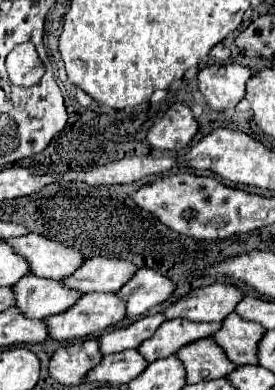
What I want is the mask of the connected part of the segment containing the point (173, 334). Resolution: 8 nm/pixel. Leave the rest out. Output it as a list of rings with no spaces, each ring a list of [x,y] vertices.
[[[182,318],[166,320],[152,338],[142,342],[142,346],[138,350],[142,352],[142,356],[148,362],[154,362],[154,360],[176,354],[182,346],[186,346],[190,342],[210,338],[218,330],[220,330],[218,322],[190,322],[190,320],[182,320]]]

